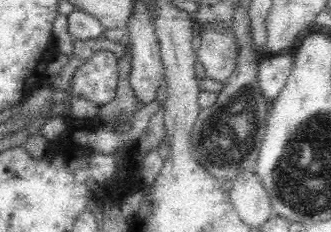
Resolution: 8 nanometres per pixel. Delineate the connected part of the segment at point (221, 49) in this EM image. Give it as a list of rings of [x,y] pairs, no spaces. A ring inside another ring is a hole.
[[[206,27],[201,30],[201,44],[197,51],[197,61],[200,61],[204,68],[206,77],[214,81],[224,83],[236,68],[238,56],[238,45],[232,29],[218,31],[214,27]]]

